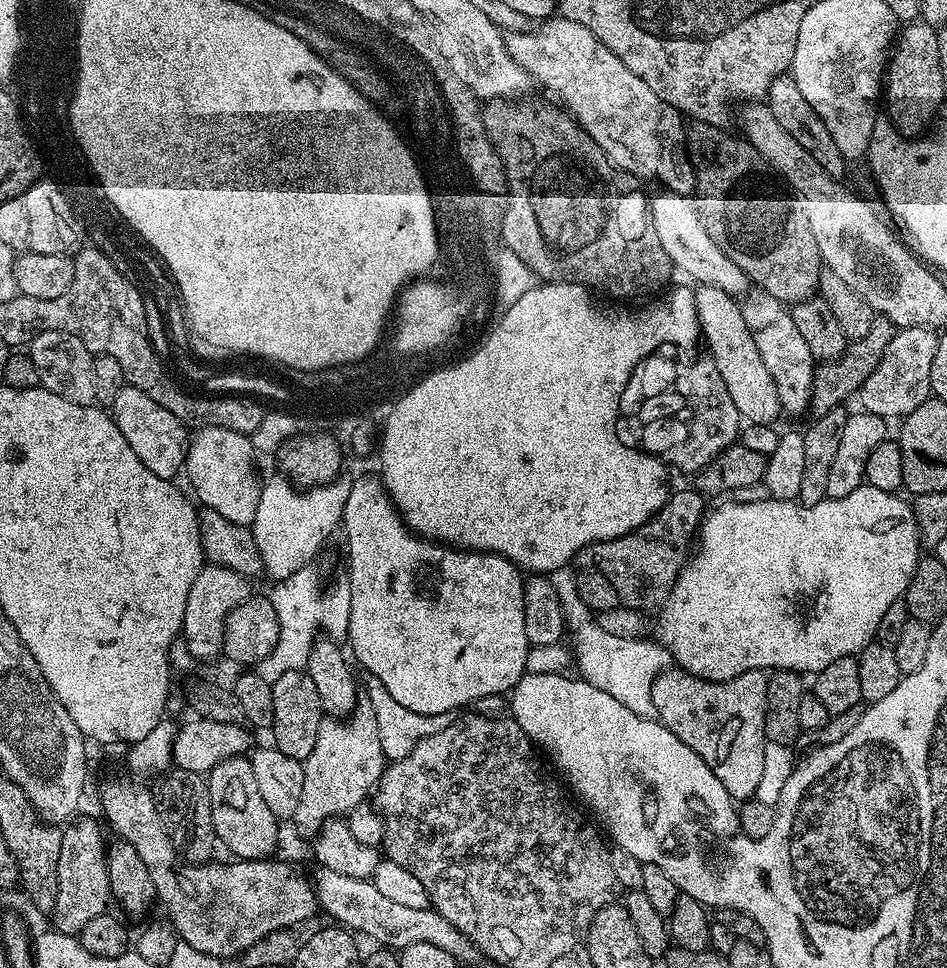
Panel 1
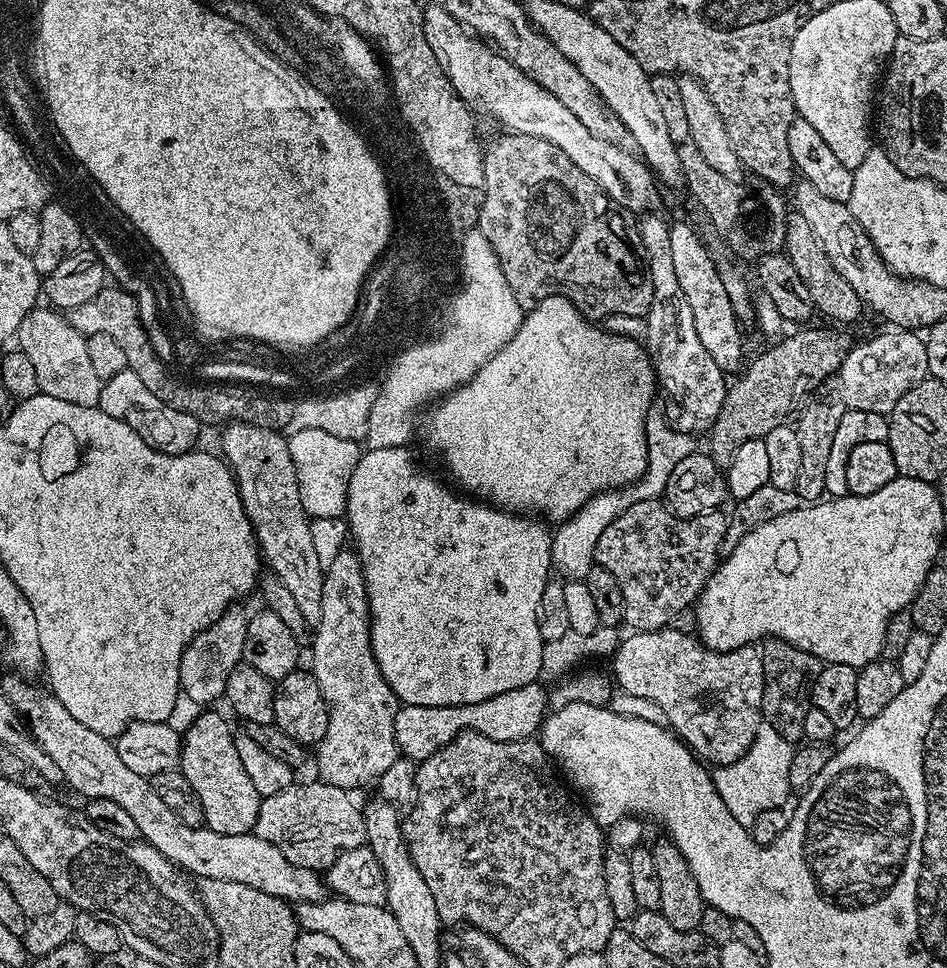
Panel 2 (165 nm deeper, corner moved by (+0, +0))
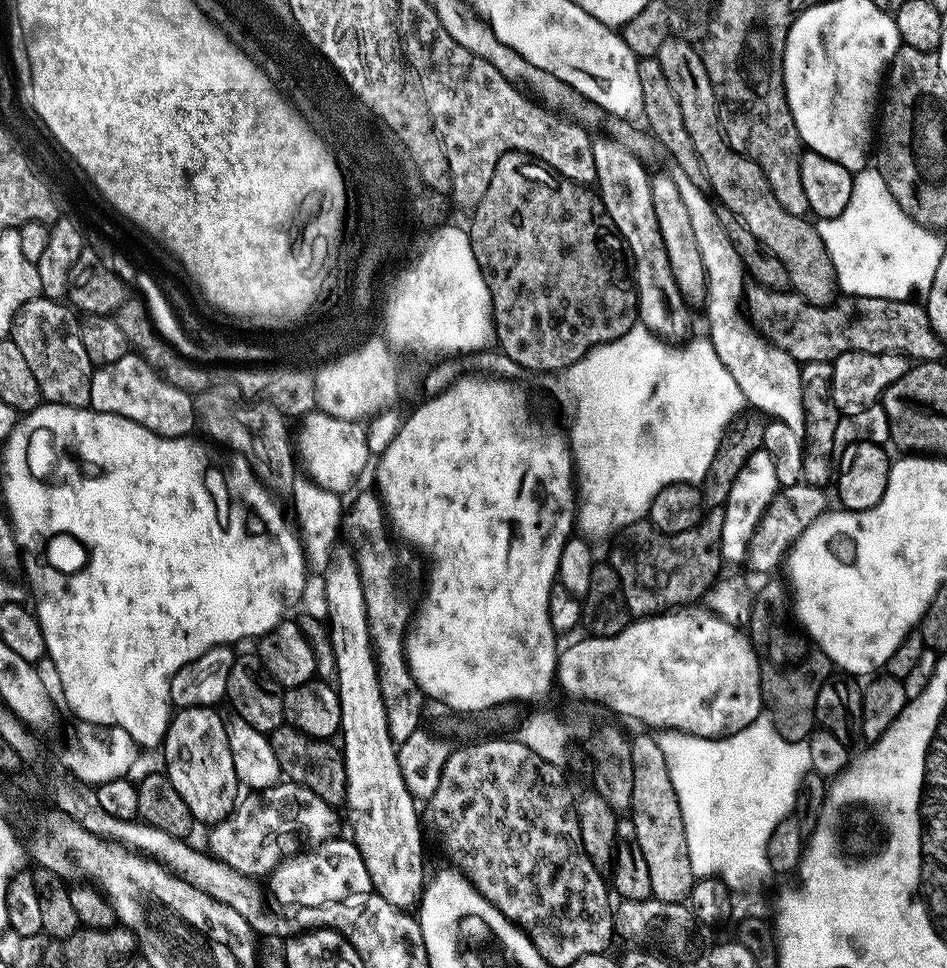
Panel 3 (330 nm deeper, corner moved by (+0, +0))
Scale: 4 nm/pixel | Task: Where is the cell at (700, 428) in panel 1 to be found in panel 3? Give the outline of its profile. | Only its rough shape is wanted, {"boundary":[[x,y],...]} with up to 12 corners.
{"boundary":[[592,141],[598,195],[628,246],[639,319],[669,342],[690,305],[662,242],[650,172],[626,145]]}

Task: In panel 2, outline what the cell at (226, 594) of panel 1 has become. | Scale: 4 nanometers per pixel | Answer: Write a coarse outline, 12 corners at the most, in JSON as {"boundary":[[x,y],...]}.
{"boundary":[[228,608],[182,654],[183,699],[212,706],[244,658],[249,613]]}

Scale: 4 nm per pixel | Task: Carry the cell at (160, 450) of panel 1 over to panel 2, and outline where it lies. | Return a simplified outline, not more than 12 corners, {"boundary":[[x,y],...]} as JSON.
{"boundary":[[131,368],[99,408],[162,454],[197,447],[202,425],[150,394]]}

